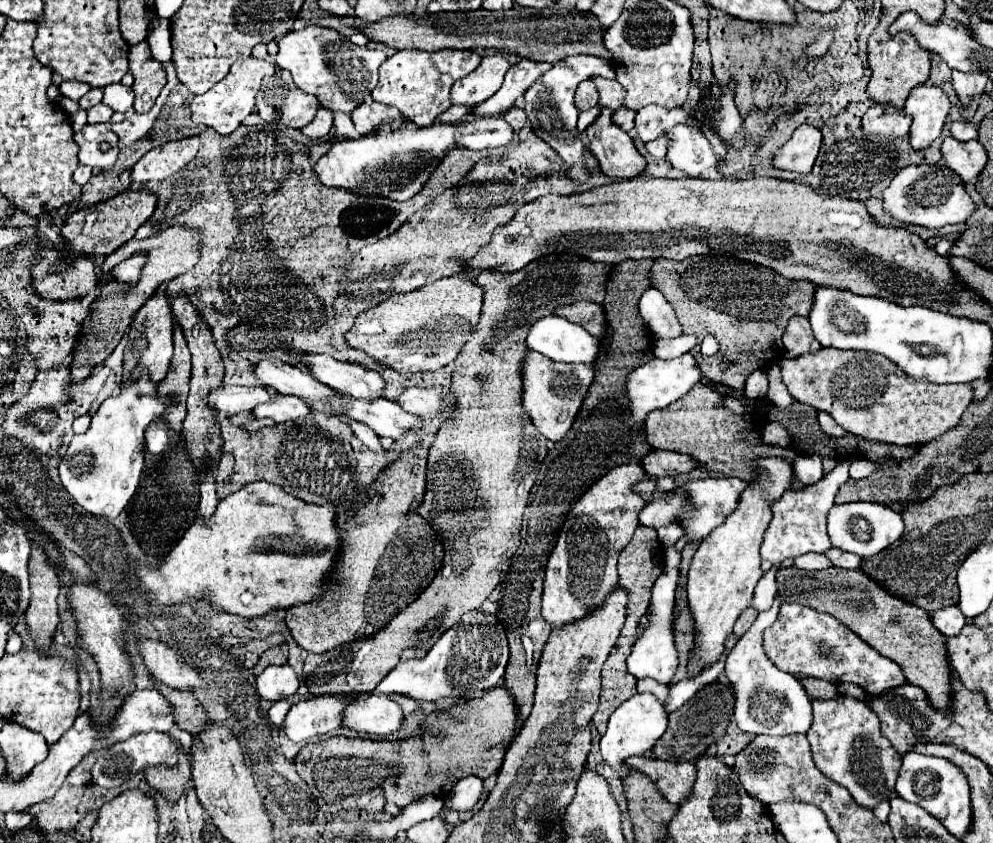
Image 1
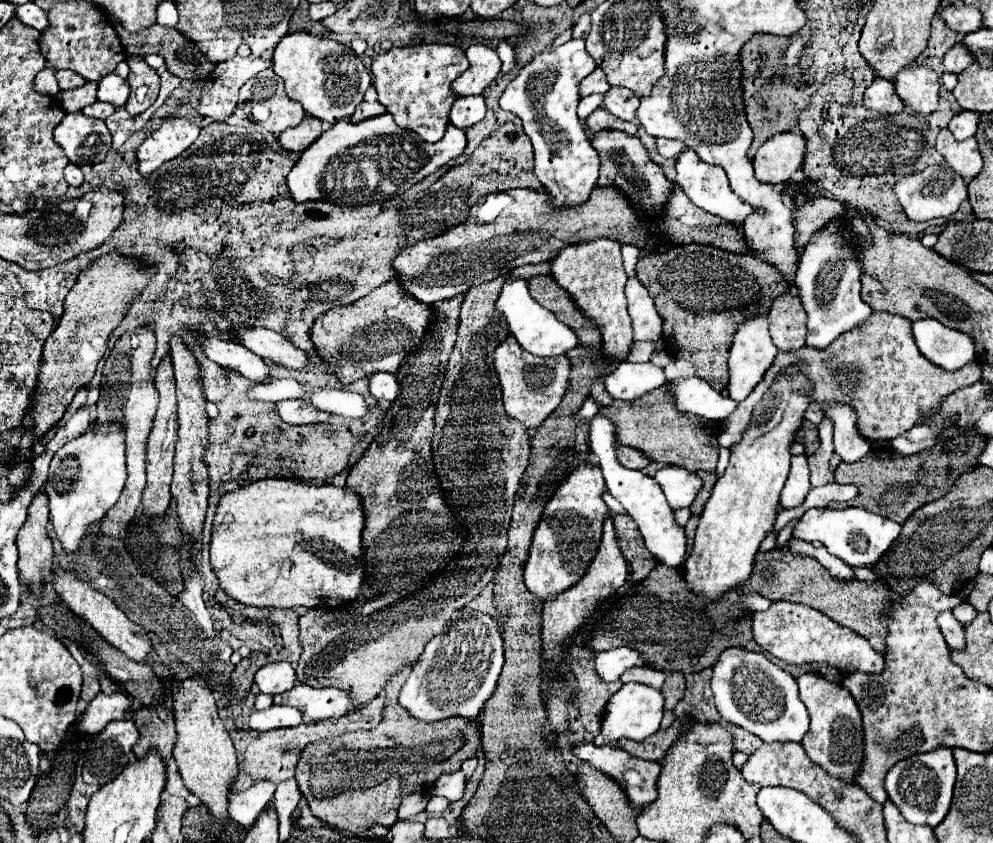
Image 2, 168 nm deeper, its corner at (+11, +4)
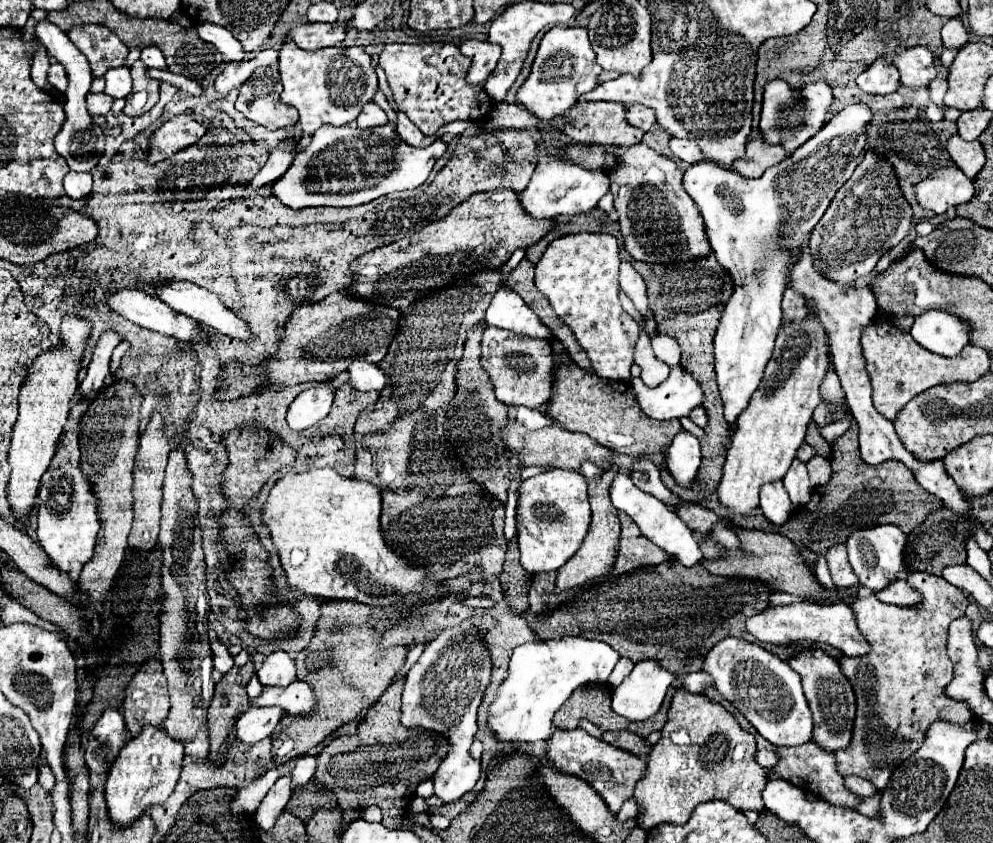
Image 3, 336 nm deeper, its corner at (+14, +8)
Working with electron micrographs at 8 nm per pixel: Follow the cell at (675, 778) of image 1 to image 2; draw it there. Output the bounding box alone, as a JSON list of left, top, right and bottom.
[572,743,660,807]

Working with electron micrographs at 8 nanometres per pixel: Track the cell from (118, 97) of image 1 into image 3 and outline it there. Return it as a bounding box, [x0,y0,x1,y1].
[105,67,131,99]

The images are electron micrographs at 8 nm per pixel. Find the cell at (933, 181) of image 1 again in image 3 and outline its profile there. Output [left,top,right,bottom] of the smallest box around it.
[915,165,973,215]

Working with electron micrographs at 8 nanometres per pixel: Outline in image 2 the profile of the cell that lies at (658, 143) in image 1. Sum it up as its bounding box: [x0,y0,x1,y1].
[656,139,686,159]

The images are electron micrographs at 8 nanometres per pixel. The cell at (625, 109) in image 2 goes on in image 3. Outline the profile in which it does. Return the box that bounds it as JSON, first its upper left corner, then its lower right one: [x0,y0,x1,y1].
[625,105,655,131]

